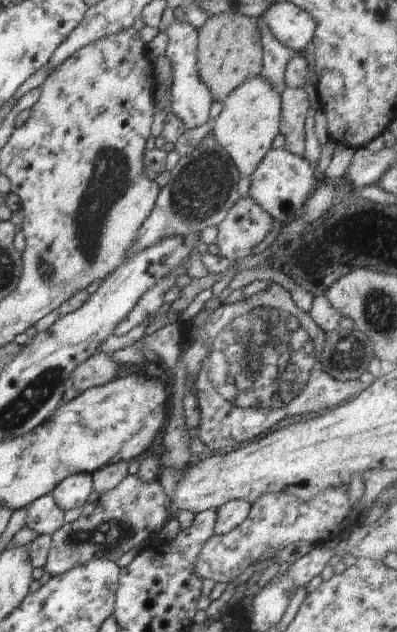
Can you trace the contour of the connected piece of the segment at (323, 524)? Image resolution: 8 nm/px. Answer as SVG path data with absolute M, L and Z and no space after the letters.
M349 484L338 486L319 493L311 498L310 501L302 501L293 491L279 491L264 494L251 504L251 510L248 517L234 531L224 535L214 534L200 550L193 565L193 574L200 580L214 580L215 583L229 583L238 578L244 571L259 562L265 557L270 557L273 553L278 553L286 548L288 544L294 542L306 541L316 547L322 546L334 539L340 539L345 535L351 535L351 526L356 524L361 517L359 511L359 500L352 502L349 498Z

